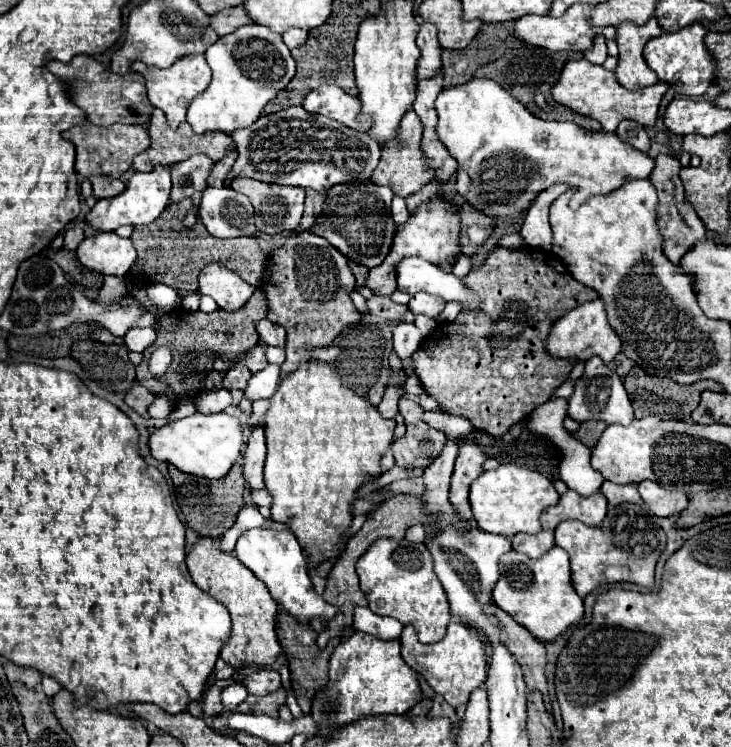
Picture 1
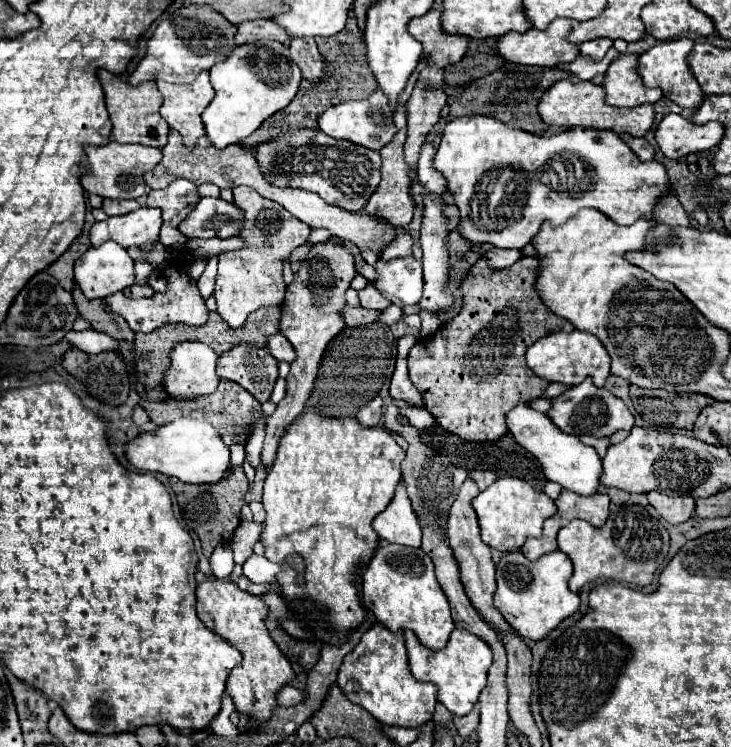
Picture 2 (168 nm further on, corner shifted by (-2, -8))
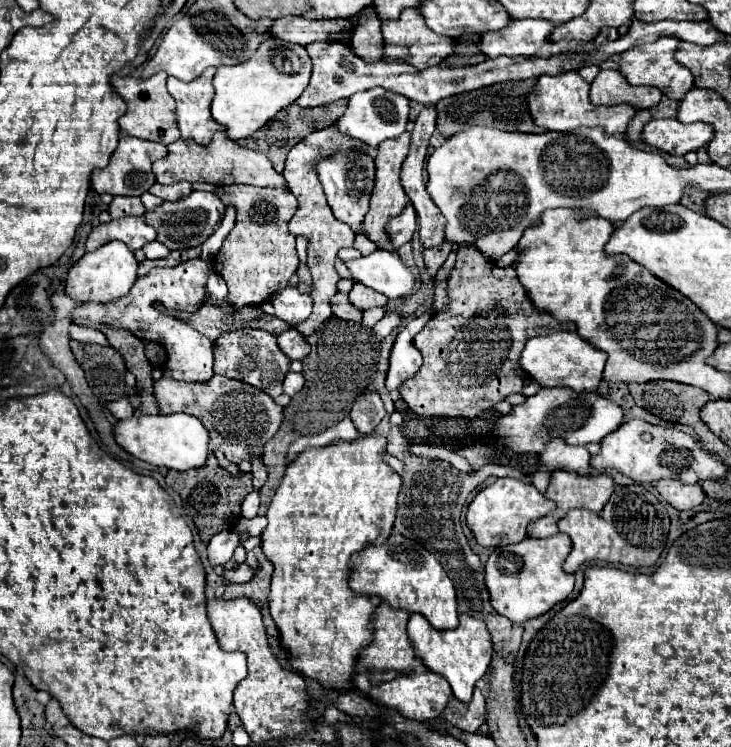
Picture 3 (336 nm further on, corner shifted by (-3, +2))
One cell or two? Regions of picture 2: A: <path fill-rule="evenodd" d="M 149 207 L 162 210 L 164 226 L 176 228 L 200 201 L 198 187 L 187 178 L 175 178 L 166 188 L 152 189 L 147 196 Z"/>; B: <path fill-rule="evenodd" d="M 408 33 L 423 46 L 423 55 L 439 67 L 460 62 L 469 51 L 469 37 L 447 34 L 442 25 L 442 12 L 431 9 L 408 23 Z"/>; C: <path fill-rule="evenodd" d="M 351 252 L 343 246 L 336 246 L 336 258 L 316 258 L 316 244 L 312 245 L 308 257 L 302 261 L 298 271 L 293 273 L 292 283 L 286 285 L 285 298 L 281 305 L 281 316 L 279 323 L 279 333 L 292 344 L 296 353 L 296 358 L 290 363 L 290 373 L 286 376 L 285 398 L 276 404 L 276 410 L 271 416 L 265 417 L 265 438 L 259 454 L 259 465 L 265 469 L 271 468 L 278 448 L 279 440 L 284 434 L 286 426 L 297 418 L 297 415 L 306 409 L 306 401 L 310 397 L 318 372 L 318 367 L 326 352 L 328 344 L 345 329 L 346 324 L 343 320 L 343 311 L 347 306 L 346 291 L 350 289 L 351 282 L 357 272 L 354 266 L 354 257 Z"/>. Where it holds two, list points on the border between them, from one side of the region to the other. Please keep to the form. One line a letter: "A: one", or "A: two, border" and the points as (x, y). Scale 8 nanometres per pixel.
A: one
B: one
C: one

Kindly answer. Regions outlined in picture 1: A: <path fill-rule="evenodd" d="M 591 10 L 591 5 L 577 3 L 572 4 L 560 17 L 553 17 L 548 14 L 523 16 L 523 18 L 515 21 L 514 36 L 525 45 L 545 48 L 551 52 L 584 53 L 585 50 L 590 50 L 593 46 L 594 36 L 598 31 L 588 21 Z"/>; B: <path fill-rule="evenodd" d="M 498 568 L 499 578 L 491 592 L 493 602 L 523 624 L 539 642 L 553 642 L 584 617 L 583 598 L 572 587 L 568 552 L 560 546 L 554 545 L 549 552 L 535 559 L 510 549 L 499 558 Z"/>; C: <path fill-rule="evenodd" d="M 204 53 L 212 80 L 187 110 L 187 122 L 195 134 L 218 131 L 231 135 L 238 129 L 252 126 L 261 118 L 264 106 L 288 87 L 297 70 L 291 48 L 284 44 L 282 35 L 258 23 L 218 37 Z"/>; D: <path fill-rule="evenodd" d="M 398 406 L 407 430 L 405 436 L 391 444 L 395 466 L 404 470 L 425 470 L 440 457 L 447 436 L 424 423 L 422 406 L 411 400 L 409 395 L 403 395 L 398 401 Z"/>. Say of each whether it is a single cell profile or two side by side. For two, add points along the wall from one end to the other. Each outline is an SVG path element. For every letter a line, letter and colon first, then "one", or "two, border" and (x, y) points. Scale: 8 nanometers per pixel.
A: one
B: one
C: one
D: one

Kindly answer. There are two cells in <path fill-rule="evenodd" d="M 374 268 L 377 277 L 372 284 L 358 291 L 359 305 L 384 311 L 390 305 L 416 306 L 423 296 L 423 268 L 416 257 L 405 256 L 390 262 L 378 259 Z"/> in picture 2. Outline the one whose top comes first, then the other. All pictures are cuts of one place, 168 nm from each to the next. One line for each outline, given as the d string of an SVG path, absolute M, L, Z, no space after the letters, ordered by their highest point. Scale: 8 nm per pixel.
M412 256L396 258L387 263L378 259L374 268L377 270L377 277L372 284L391 305L406 308L419 304L424 286L421 261Z
M369 284L363 290L358 291L359 305L378 311L384 311L391 302L379 294L379 290L373 284Z

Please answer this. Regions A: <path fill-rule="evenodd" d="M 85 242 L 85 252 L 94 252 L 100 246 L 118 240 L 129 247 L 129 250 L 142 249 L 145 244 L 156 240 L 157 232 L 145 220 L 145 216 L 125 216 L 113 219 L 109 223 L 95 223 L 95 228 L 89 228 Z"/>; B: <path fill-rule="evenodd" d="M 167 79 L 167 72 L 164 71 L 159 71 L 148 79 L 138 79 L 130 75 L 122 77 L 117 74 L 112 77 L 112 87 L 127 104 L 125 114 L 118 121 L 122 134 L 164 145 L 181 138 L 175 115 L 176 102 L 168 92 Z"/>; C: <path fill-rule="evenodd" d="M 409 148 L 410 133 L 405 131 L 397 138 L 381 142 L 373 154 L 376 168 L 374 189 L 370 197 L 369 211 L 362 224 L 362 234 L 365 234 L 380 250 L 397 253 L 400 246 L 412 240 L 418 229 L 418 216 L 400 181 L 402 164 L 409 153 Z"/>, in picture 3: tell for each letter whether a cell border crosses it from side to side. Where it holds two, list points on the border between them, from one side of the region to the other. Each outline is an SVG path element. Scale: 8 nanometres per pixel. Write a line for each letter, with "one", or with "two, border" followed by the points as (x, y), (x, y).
A: one
B: one
C: two, border (409, 203), (386, 225), (388, 238), (396, 249)

